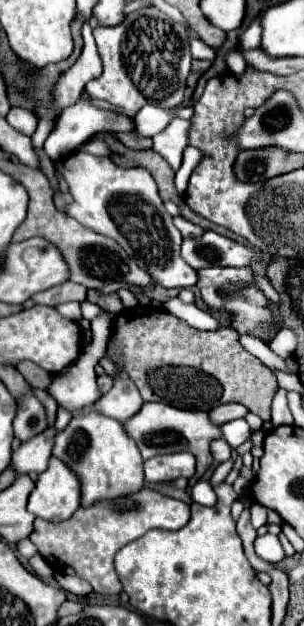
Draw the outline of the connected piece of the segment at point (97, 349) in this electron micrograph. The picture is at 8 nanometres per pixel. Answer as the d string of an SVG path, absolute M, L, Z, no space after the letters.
M97 317L91 323L91 333L93 333L93 341L81 351L79 359L73 365L69 365L67 369L63 369L61 373L57 373L53 377L53 381L51 381L51 385L47 387L47 391L53 393L53 399L57 401L57 405L67 409L67 411L77 411L77 409L81 409L85 405L95 403L101 397L101 393L97 389L97 383L95 383L95 377L97 377L95 375L95 365L97 365L99 357L107 351L105 343L107 343L107 335L111 333L111 323L105 317Z

